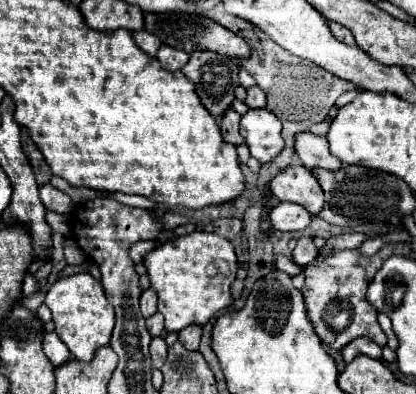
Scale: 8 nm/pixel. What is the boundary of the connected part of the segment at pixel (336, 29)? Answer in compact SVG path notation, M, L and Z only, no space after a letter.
M330 21L328 27L330 27L332 35L334 35L338 41L342 41L342 43L346 43L346 45L356 45L354 39L352 39L352 33L348 31L348 27L344 27L344 25L340 25L340 23L334 23L334 21Z

